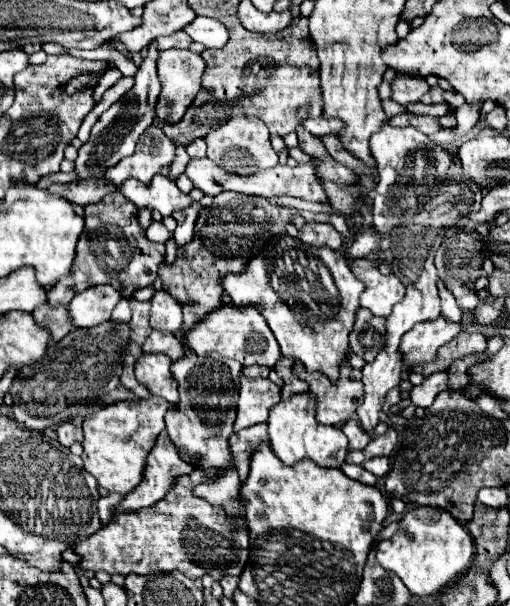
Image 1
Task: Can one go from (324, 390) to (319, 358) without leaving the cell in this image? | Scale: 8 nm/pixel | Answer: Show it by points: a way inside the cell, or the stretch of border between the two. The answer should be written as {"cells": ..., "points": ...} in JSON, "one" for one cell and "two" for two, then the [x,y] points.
{"cells":"two","points":[[294,361],[302,362],[307,372],[322,372],[334,383],[340,378],[341,366],[347,363]]}

